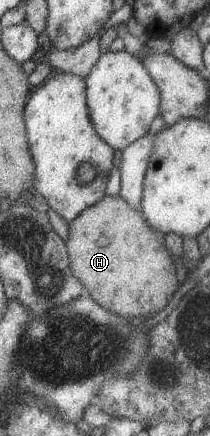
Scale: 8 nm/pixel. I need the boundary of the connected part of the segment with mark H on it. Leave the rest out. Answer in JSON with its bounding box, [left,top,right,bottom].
[65,195,181,319]

